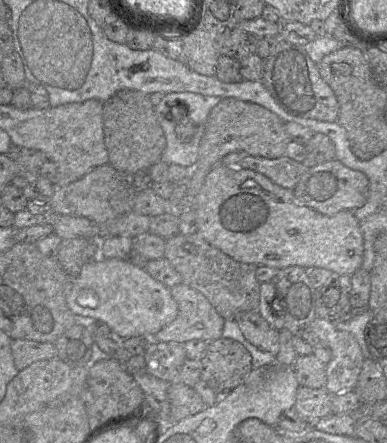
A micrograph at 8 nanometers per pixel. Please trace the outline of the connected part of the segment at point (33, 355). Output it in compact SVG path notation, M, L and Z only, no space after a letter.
M14 339L11 342L11 352L18 371L34 362L57 358L57 349L50 342Z

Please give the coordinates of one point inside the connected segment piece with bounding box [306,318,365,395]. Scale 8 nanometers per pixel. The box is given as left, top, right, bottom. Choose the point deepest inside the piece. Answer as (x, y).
(342, 371)

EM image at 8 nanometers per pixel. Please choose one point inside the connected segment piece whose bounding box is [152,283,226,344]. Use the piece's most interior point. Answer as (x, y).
(197, 319)

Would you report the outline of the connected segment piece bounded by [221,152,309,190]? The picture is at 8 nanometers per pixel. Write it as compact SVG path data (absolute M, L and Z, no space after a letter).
M246 152L229 153L222 158L221 163L229 168L244 168L259 172L275 184L292 190L309 166L308 163L297 162L286 155L268 159L252 156Z

